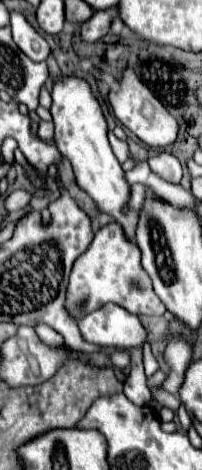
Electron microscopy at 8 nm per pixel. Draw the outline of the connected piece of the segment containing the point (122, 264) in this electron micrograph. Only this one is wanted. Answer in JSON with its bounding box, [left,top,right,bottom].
[65,223,165,321]

